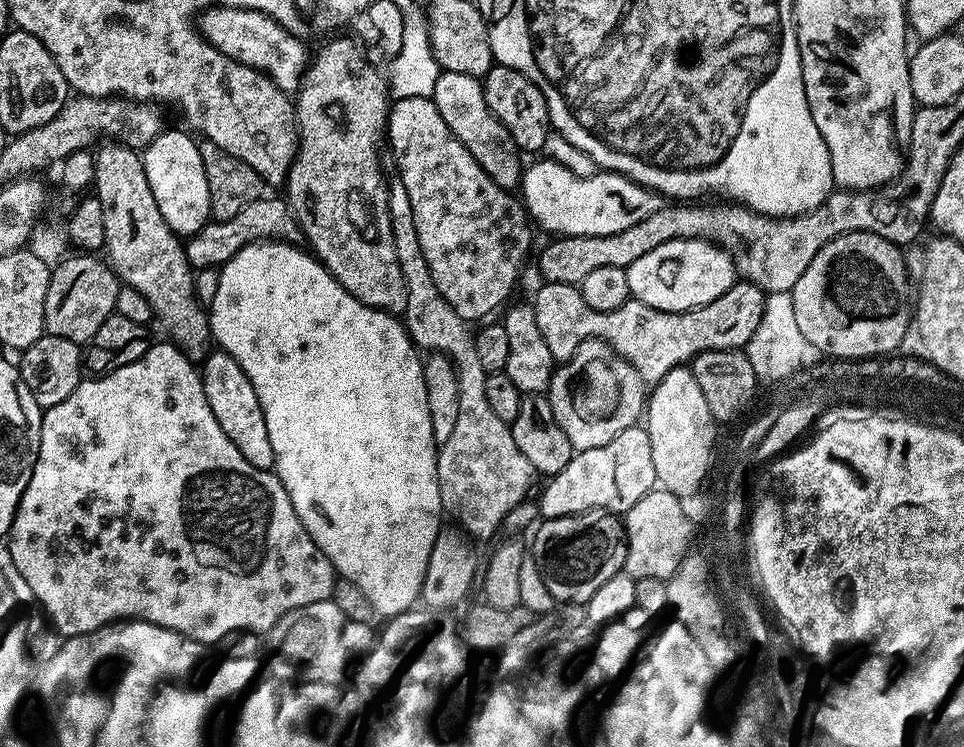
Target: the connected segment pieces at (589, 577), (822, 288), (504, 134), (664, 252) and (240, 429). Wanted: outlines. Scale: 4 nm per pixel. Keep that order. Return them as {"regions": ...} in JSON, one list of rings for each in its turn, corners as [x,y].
{"regions":[[[[590,508],[587,512],[544,520],[532,534],[530,559],[538,566],[538,574],[542,574],[553,601],[583,606],[606,578],[623,569],[628,540],[624,537],[624,521],[615,512]]],[[[847,232],[826,242],[826,246],[822,246],[822,250],[818,250],[818,254],[814,254],[810,266],[806,266],[806,274],[802,274],[802,278],[798,278],[798,282],[791,290],[794,298],[794,315],[798,326],[802,329],[802,338],[806,338],[808,345],[815,351],[817,348],[818,351],[824,352],[820,354],[827,354],[832,358],[880,358],[885,354],[895,353],[899,349],[896,347],[903,342],[904,335],[910,332],[910,304],[908,300],[908,287],[910,287],[908,271],[910,268],[908,264],[904,265],[904,256],[900,252],[903,251],[897,245],[891,244],[889,240],[873,232]]],[[[441,71],[434,82],[434,94],[430,97],[438,106],[438,114],[446,122],[446,126],[456,135],[458,142],[470,150],[470,154],[486,170],[486,174],[499,188],[515,189],[522,175],[521,153],[518,151],[506,126],[492,113],[484,97],[484,85],[470,74]]],[[[710,240],[662,242],[650,254],[642,254],[626,271],[632,296],[663,312],[685,312],[706,306],[706,302],[714,302],[714,298],[726,294],[738,279],[732,257]]],[[[212,350],[202,362],[202,375],[206,402],[210,402],[210,410],[214,410],[214,418],[218,418],[218,426],[222,426],[226,438],[238,446],[238,454],[242,454],[250,466],[271,469],[276,463],[274,446],[270,446],[270,434],[266,430],[266,418],[262,414],[258,394],[254,394],[254,386],[250,378],[246,378],[242,366],[238,366],[229,352]]]]}

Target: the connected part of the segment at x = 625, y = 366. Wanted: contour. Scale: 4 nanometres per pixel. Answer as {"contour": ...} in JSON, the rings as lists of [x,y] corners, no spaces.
{"contour":[[[595,338],[584,340],[569,360],[557,363],[546,395],[558,426],[570,438],[573,449],[581,452],[606,446],[622,430],[637,427],[636,419],[646,412],[646,385],[638,370],[605,340]]]}

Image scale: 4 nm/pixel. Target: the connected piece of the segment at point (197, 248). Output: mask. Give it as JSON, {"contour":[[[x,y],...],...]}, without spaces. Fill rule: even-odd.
{"contour":[[[261,198],[250,202],[250,206],[238,210],[238,214],[234,214],[234,218],[212,220],[204,224],[202,230],[198,230],[194,235],[187,237],[186,251],[188,261],[192,263],[193,269],[223,266],[228,263],[231,256],[236,256],[238,250],[247,248],[262,240],[279,240],[292,246],[299,245],[302,240],[300,223],[293,216],[287,199],[268,199]]]}

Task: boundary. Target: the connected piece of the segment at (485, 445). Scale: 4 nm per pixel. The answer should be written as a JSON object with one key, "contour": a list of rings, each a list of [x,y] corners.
{"contour":[[[398,178],[387,181],[388,189],[388,213],[390,214],[390,226],[394,230],[394,250],[398,250],[398,266],[402,266],[402,278],[406,278],[406,310],[402,313],[402,324],[407,335],[412,337],[413,345],[417,349],[432,348],[437,353],[443,354],[452,361],[456,377],[458,378],[458,419],[450,438],[446,438],[444,444],[439,445],[436,454],[436,485],[440,491],[440,506],[445,513],[448,512],[457,520],[455,523],[469,537],[475,538],[480,532],[493,537],[503,525],[506,514],[514,510],[516,504],[529,499],[528,491],[532,488],[534,473],[530,462],[518,450],[514,442],[514,434],[509,424],[497,418],[494,410],[486,402],[486,378],[488,373],[482,370],[482,362],[478,362],[478,350],[473,333],[468,333],[469,325],[455,310],[438,294],[438,286],[434,286],[434,278],[430,274],[430,266],[426,266],[426,254],[422,254],[422,242],[418,242],[418,226],[414,226],[414,210],[410,206],[408,197],[408,185]]]}

